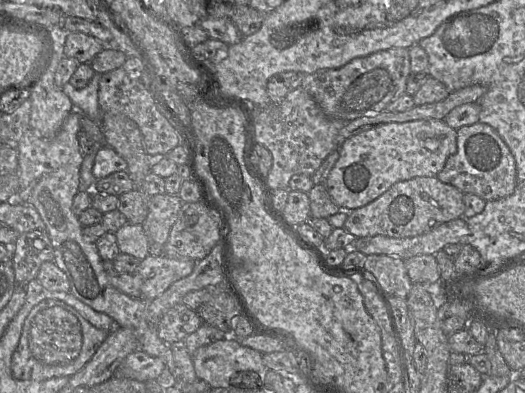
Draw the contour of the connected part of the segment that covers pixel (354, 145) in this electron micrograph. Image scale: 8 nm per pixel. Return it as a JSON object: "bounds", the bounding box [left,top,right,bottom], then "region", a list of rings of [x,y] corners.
{"bounds":[325,118,457,211],"region":[[[434,118],[380,124],[342,142],[339,158],[330,171],[325,187],[344,211],[365,206],[393,184],[415,177],[434,177],[447,158],[457,151],[457,131],[444,120]]]}

